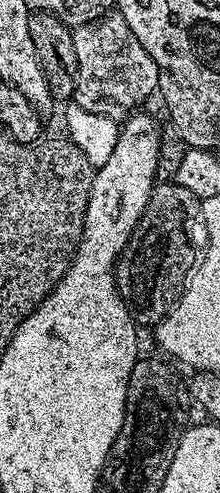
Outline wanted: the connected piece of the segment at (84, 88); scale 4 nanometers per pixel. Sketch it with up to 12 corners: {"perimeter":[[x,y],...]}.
{"perimeter":[[121,16],[72,30],[72,102],[115,120],[158,88]]}

